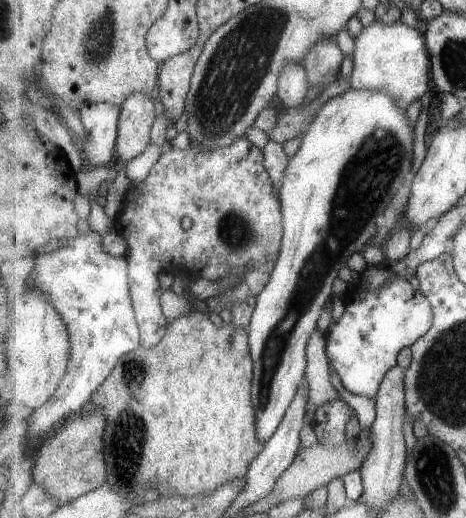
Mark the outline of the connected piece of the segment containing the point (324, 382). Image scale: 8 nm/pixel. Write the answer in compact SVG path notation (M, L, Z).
M320 327L316 328L307 348L309 365L306 380L309 385L309 408L312 411L318 410L326 402L340 398L340 392L332 382L327 335L325 330L320 330Z

